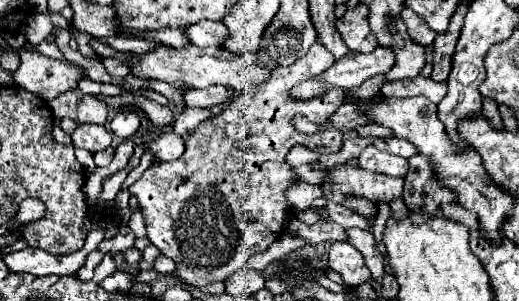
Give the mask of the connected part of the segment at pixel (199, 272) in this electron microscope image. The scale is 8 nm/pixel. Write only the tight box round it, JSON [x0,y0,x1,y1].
[116,42,344,284]

